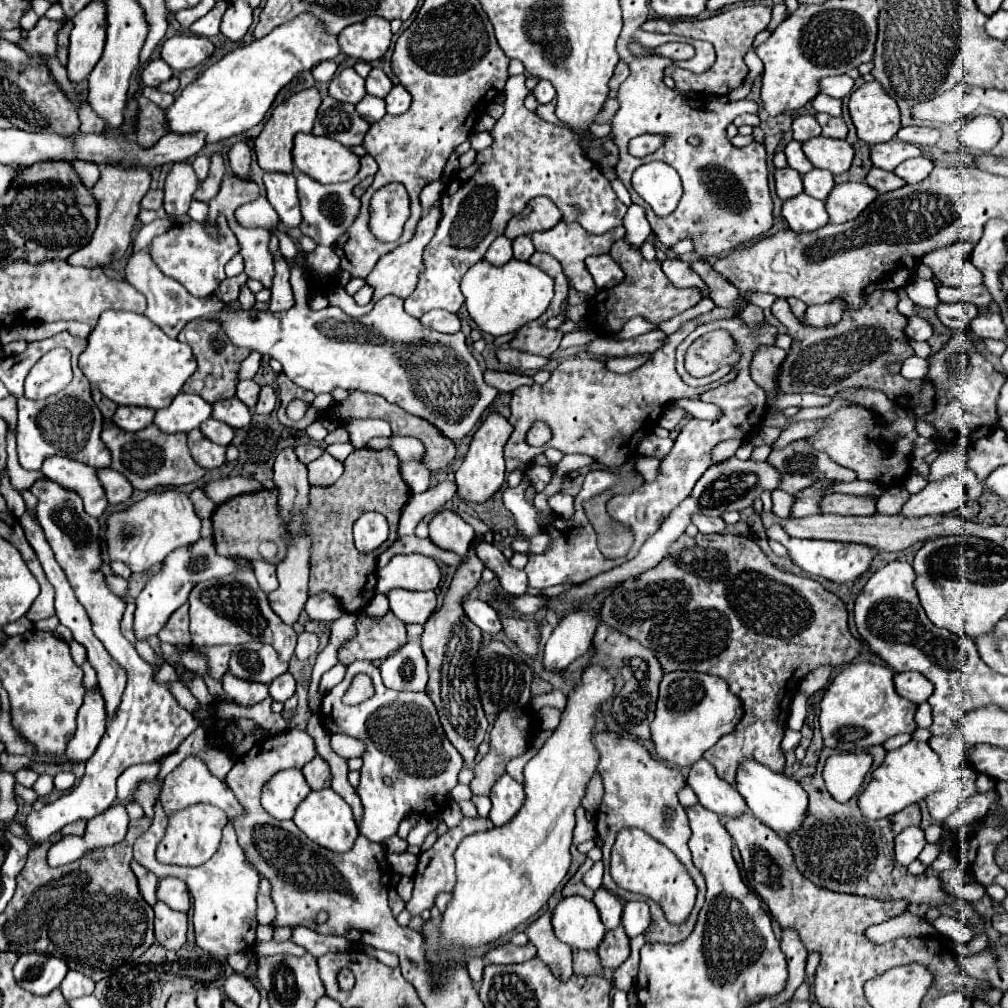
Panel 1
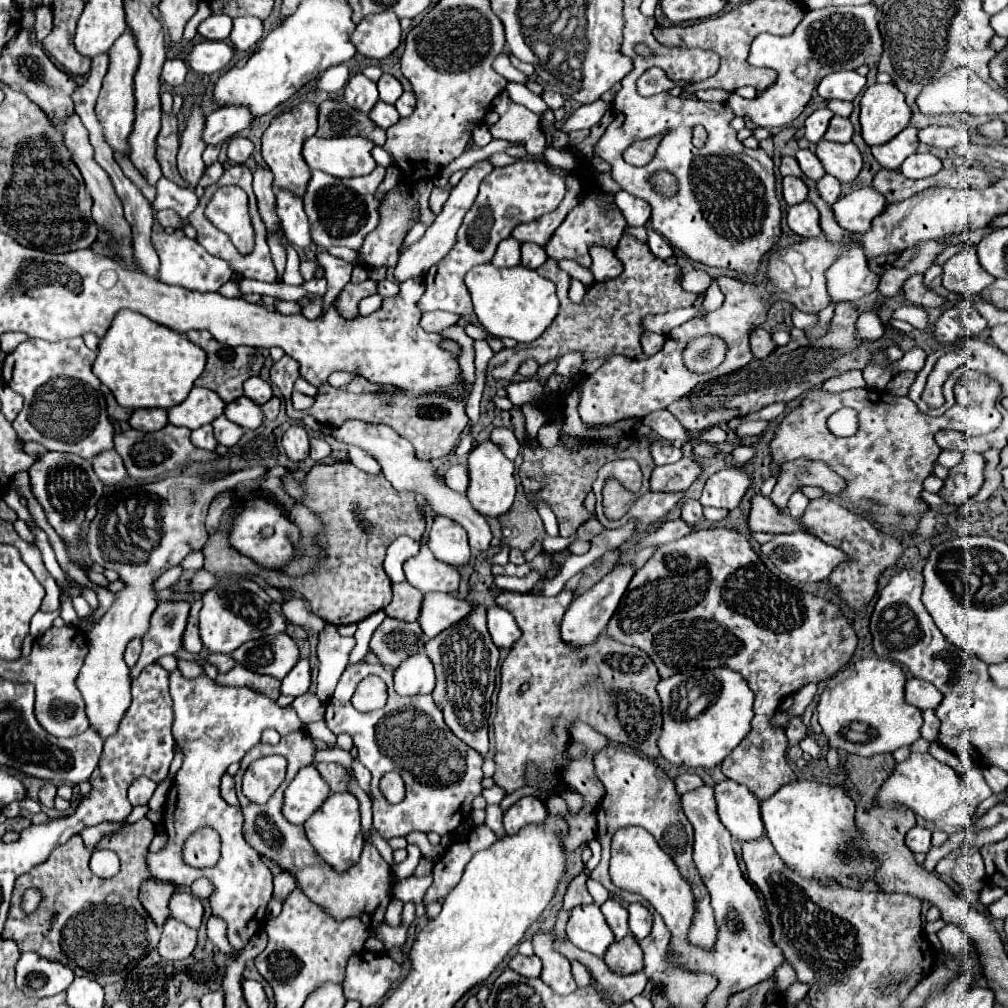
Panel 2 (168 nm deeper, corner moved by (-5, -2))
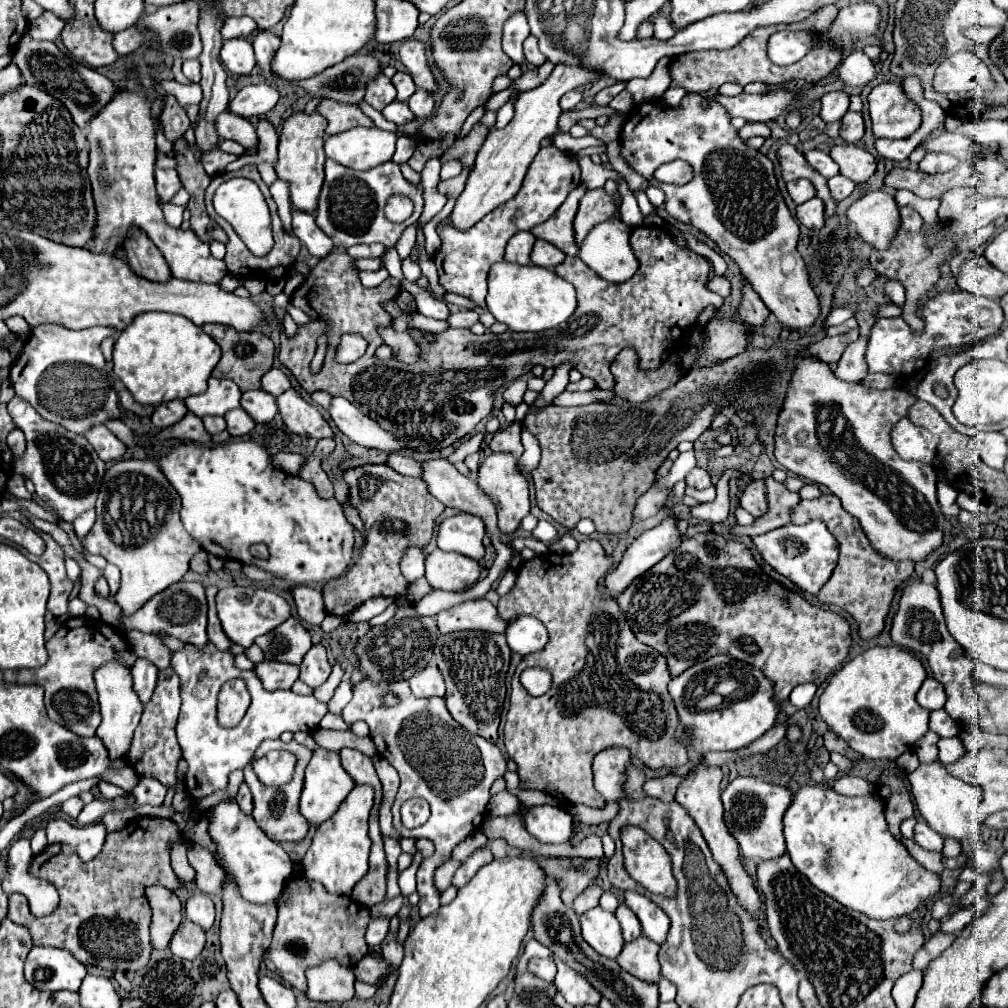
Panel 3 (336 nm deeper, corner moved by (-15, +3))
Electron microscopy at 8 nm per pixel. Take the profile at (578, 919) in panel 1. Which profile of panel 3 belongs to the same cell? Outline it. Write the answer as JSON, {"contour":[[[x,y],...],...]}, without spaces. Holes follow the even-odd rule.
{"contour":[[[600,906],[590,908],[580,916],[582,936],[584,940],[602,956],[616,958],[624,946],[624,938],[620,932],[620,924],[616,916]]]}

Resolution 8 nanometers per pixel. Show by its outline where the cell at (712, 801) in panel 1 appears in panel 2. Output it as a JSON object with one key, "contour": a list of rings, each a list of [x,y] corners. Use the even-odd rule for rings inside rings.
{"contour":[[[726,779],[714,785],[714,795],[720,821],[736,843],[756,841],[758,837],[764,837],[760,799],[754,797],[746,785],[738,785],[736,781]]]}

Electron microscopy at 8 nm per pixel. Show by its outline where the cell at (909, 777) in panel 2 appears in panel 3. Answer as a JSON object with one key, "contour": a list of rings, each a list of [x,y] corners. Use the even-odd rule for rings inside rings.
{"contour":[[[934,760],[930,764],[920,764],[914,772],[908,774],[908,780],[920,814],[936,832],[940,832],[944,838],[954,838],[954,840],[978,836],[978,824],[974,820],[972,822],[968,820],[968,812],[980,804],[982,800],[980,788],[952,776],[940,760]]]}

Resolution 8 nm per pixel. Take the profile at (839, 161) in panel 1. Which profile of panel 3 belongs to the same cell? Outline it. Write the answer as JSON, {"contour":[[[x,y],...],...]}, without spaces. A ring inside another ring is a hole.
{"contour":[[[836,144],[830,150],[830,156],[840,166],[840,174],[856,184],[866,182],[876,170],[876,158],[856,144]]]}

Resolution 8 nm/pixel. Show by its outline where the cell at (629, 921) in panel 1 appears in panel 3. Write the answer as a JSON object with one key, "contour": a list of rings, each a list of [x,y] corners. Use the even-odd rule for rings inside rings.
{"contour":[[[626,892],[624,896],[626,896],[626,900],[624,900],[626,906],[630,906],[632,912],[638,916],[644,936],[662,944],[666,940],[666,934],[670,928],[670,918],[666,916],[666,912],[658,904],[654,904],[650,898],[646,898],[638,892]]]}

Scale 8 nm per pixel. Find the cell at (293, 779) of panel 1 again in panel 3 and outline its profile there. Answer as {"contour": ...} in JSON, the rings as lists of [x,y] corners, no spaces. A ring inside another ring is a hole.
{"contour":[[[316,750],[312,754],[310,764],[306,766],[306,780],[304,780],[304,788],[300,794],[300,814],[312,826],[318,826],[338,810],[338,806],[342,804],[342,800],[348,796],[348,792],[352,788],[354,788],[354,780],[344,772],[340,758],[338,758],[338,752]]]}

